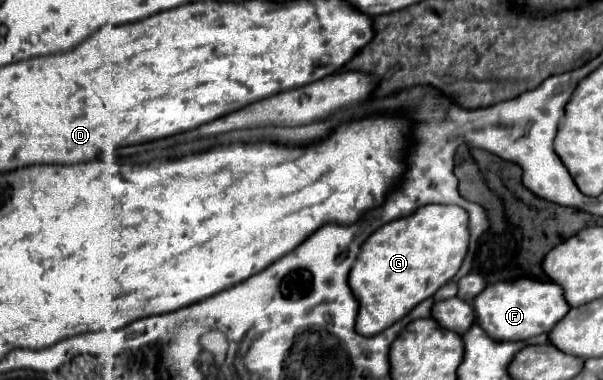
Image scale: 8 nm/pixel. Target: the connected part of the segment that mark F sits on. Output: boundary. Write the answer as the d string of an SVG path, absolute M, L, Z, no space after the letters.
M517 278L491 284L473 300L473 308L483 330L495 340L527 340L551 332L555 324L571 310L559 284L541 282L535 278Z

